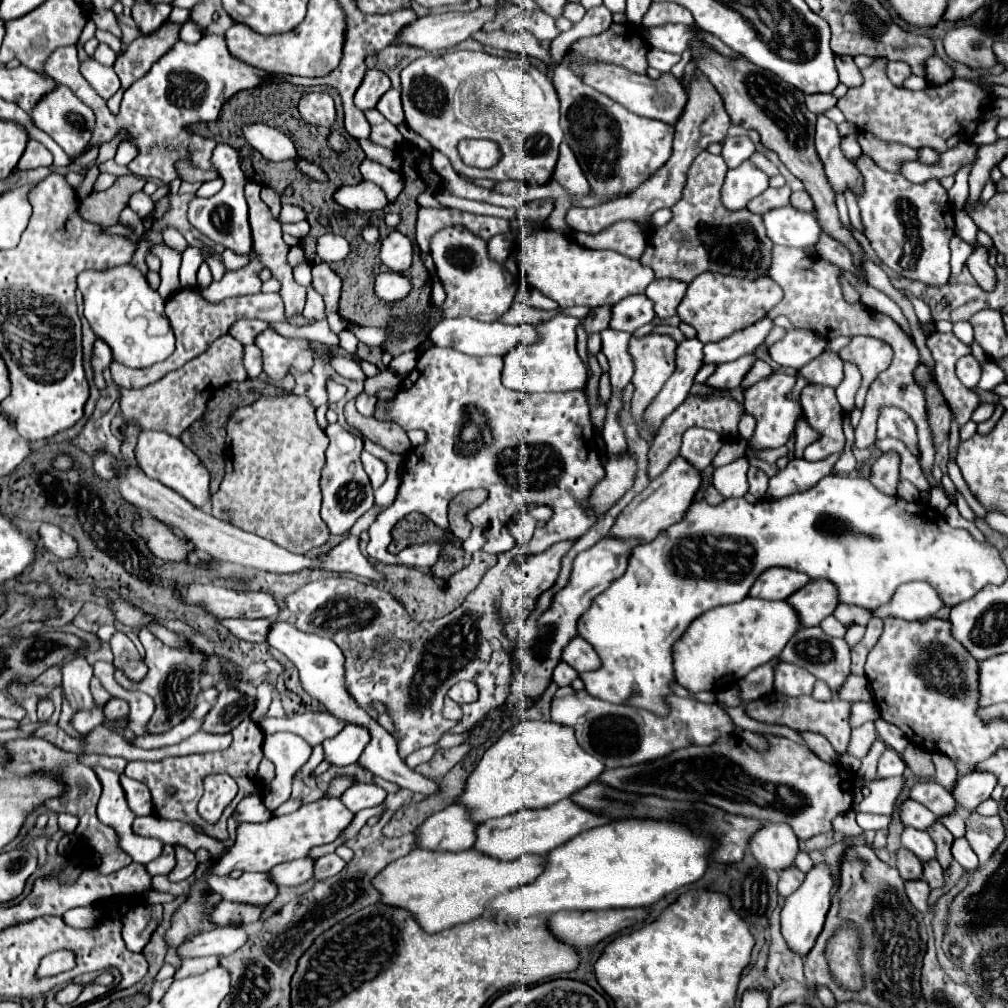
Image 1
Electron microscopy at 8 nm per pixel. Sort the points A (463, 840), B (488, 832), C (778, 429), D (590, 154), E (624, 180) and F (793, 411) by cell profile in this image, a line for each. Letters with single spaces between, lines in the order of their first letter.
A
B
C F
D E

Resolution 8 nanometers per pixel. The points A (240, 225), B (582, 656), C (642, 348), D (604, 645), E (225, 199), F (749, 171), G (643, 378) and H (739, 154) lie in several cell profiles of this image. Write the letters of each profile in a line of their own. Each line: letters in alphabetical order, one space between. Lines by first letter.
A E
B
C G
D
F
H

